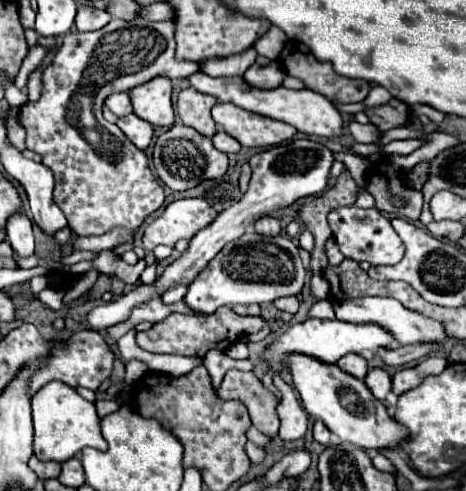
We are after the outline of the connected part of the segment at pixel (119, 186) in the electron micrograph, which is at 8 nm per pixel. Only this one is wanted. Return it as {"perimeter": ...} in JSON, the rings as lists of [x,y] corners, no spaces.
{"perimeter":[[[112,18],[110,24],[98,32],[84,34],[66,34],[64,44],[58,50],[52,66],[44,70],[42,96],[38,102],[28,102],[20,108],[20,120],[24,110],[24,128],[26,128],[26,148],[38,152],[42,156],[42,164],[46,164],[54,172],[54,202],[64,212],[68,226],[78,236],[94,236],[104,234],[116,226],[122,228],[138,228],[144,218],[158,210],[164,202],[164,190],[156,182],[154,174],[148,168],[146,154],[136,148],[124,132],[104,120],[102,104],[114,92],[132,90],[156,76],[166,78],[186,78],[190,72],[196,72],[196,64],[180,62],[174,58],[174,42],[172,42],[172,22],[150,22],[142,18],[134,20],[118,20]]]}

